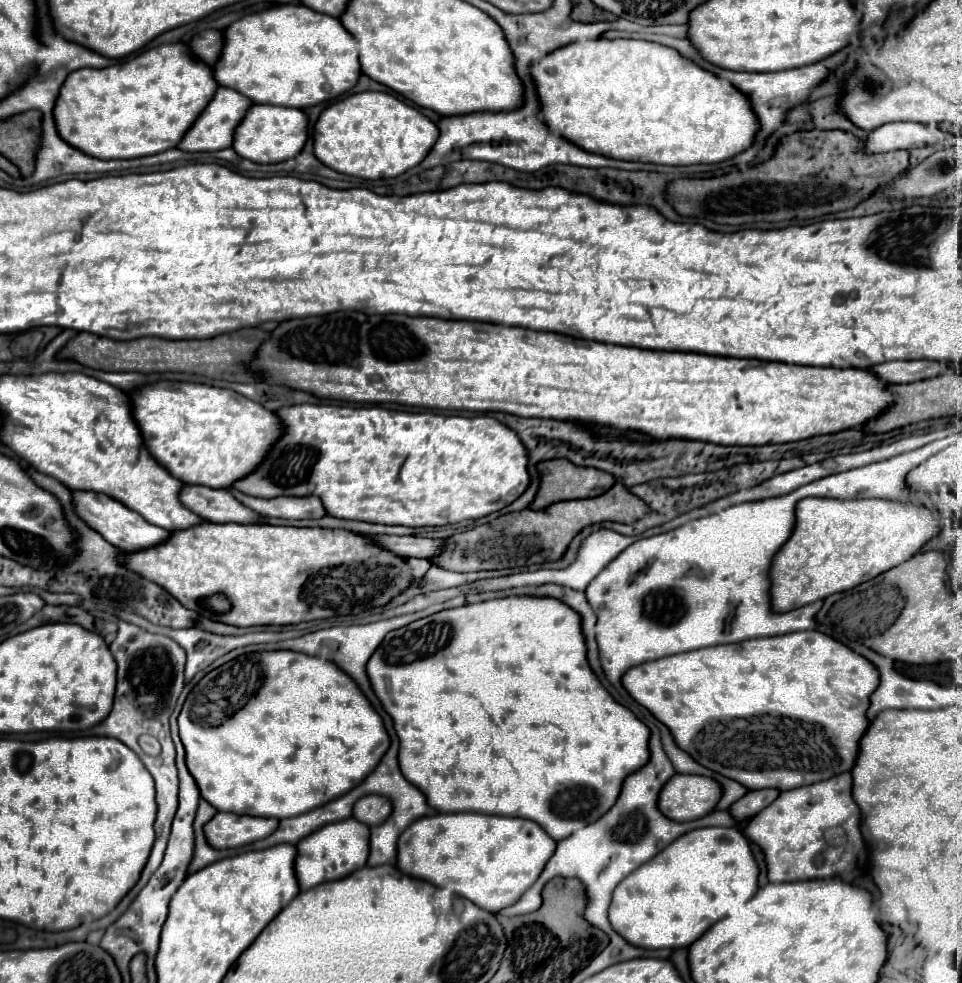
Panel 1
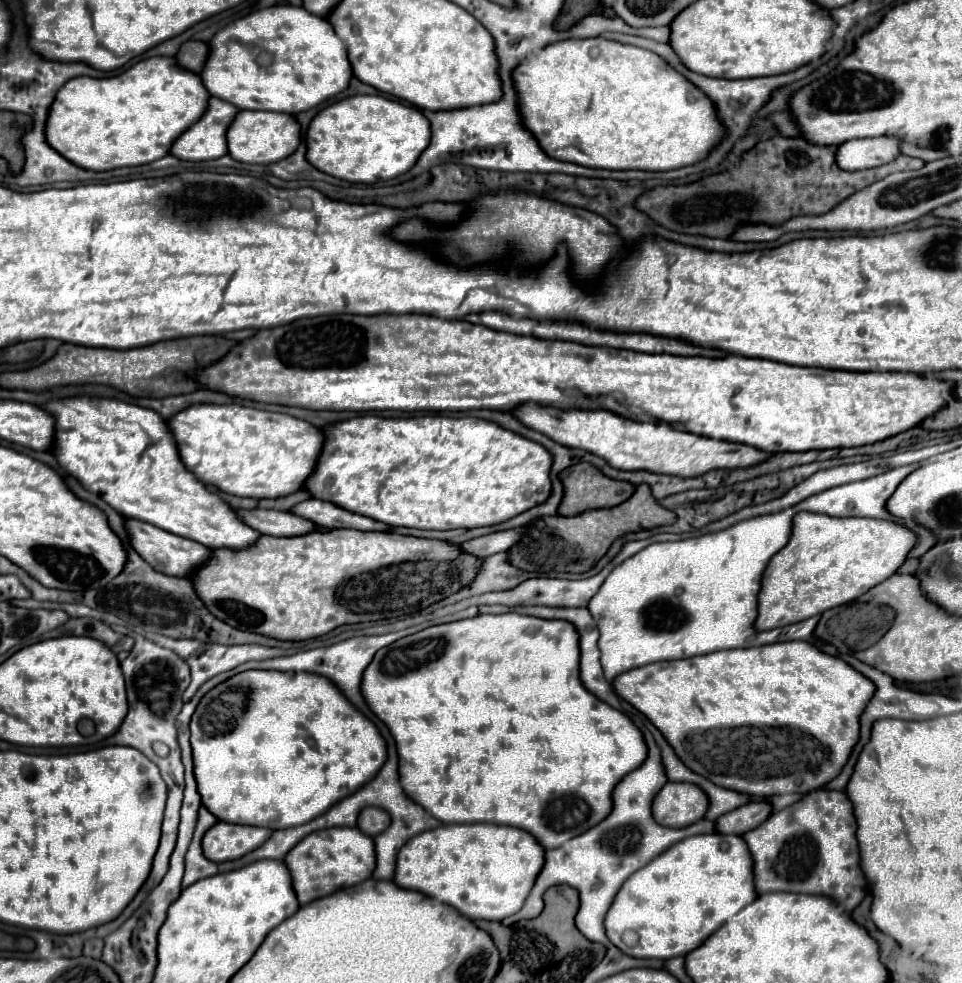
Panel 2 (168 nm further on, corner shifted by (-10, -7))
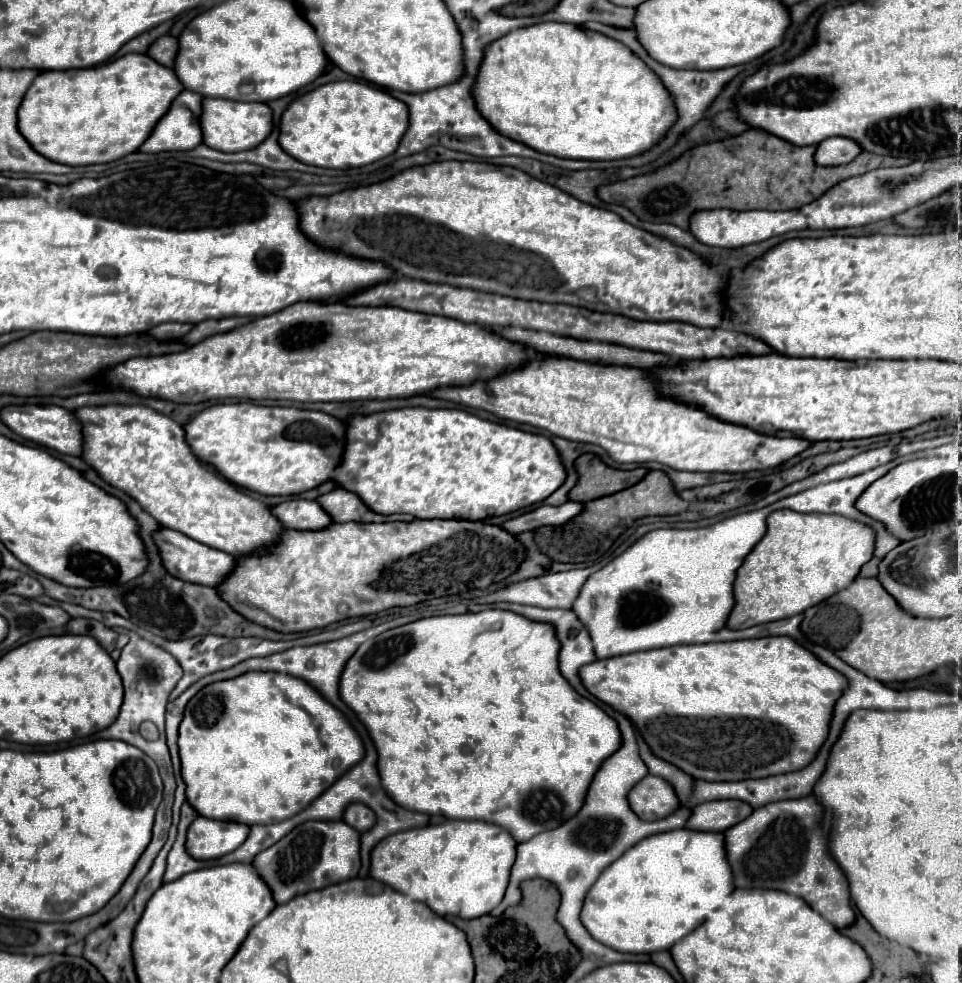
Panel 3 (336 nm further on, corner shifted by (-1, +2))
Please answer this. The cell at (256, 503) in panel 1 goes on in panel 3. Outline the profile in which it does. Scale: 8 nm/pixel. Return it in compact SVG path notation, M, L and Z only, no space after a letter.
M337 488L321 498L317 498L317 502L331 514L333 522L395 522L395 520L413 520L413 516L409 514L377 514L373 510L369 510L363 500L345 490L345 488Z

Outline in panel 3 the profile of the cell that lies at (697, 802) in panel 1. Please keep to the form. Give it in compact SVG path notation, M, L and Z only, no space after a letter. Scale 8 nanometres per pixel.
M651 774L631 788L627 802L641 820L659 820L679 808L679 798L673 788L663 778Z

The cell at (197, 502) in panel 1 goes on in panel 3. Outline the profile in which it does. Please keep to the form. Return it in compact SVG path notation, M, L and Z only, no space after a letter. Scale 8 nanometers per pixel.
M287 500L275 506L273 514L291 530L315 532L331 524L329 514L315 500Z

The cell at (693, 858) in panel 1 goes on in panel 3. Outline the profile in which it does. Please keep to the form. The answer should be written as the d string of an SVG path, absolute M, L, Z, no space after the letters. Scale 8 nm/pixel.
M679 828L643 838L623 854L623 858L617 858L609 868L605 868L583 900L581 922L597 942L613 950L651 954L657 950L669 950L673 942L681 940L689 930L695 930L733 890L733 872L729 872L729 862L725 862L725 842L721 834L701 834Z

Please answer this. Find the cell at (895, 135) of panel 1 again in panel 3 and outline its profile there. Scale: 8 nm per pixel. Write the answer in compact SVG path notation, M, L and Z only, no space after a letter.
M829 138L819 142L815 152L815 162L819 166L839 166L845 162L851 162L857 154L861 154L861 148L855 142L849 142L847 138Z

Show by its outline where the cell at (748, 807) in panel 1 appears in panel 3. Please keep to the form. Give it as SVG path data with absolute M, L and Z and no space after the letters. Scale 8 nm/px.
M713 800L691 808L691 816L685 828L699 832L725 832L749 816L753 808L741 800Z

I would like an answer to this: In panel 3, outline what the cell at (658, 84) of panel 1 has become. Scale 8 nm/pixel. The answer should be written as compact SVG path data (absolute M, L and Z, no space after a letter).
M539 22L533 26L517 28L501 38L497 38L495 42L487 44L483 50L483 60L479 64L477 78L475 78L473 100L475 100L479 114L489 118L491 126L499 134L505 134L507 138L517 140L537 152L559 156L559 158L573 158L573 160L617 160L617 158L641 154L641 152L649 150L653 144L657 144L661 140L661 134L665 134L665 126L669 126L669 122L673 122L673 106L669 106L669 98L665 98L665 90L661 90L661 82L657 82L657 78L653 78L651 70L647 66L641 66L641 62L637 62L637 58L633 58L625 50L625 46L621 46L621 42L611 42L603 34L591 32L591 30L575 26L575 24L557 24L557 22Z

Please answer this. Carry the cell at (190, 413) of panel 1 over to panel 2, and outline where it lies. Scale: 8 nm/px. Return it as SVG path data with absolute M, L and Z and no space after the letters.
M196 403L166 419L170 433L176 439L180 459L184 467L194 473L204 485L212 485L224 493L238 497L282 497L302 489L302 479L310 475L318 453L322 449L322 431L302 419L296 419L286 413L272 413L254 407L244 407L238 403L214 405L214 403Z

